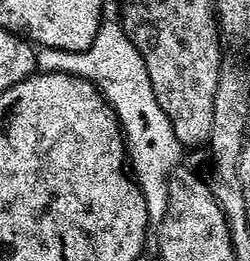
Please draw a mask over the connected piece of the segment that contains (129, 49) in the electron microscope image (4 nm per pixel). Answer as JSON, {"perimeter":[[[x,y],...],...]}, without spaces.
{"perimeter":[[[101,20],[94,43],[82,51],[37,48],[36,68],[42,73],[69,73],[86,79],[106,98],[120,121],[126,157],[146,199],[149,222],[160,227],[164,224],[168,203],[168,177],[181,164],[182,146],[174,135],[174,127],[170,127],[170,119],[166,119],[166,111],[162,111],[158,99],[154,99],[154,87],[150,87],[150,75],[146,75],[146,63],[138,47],[134,47],[119,20],[108,20]]]}

